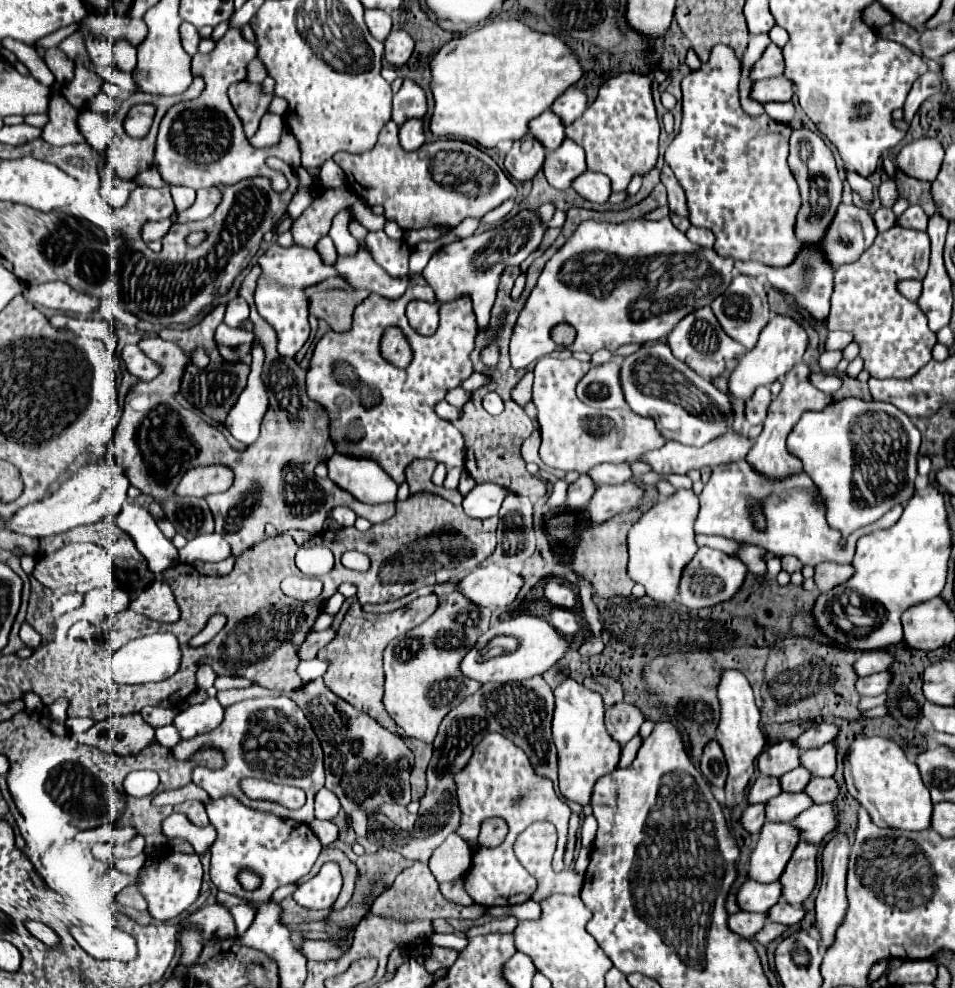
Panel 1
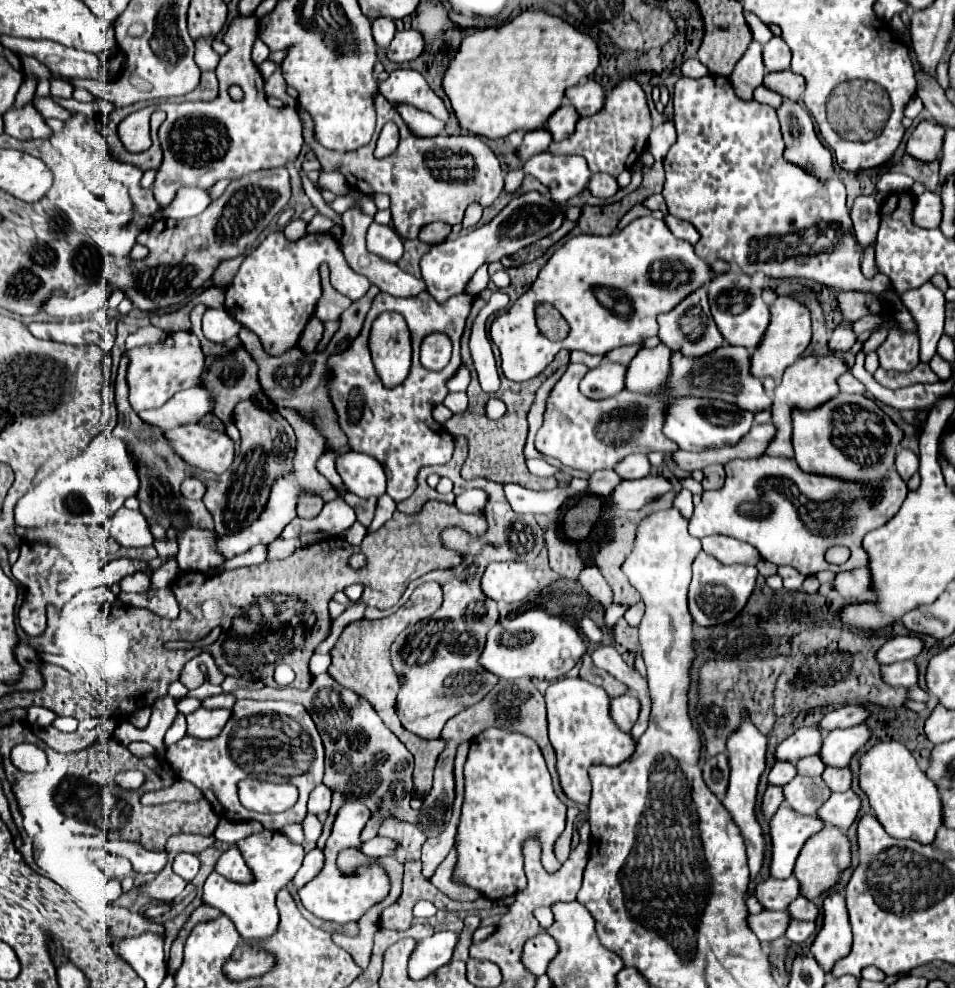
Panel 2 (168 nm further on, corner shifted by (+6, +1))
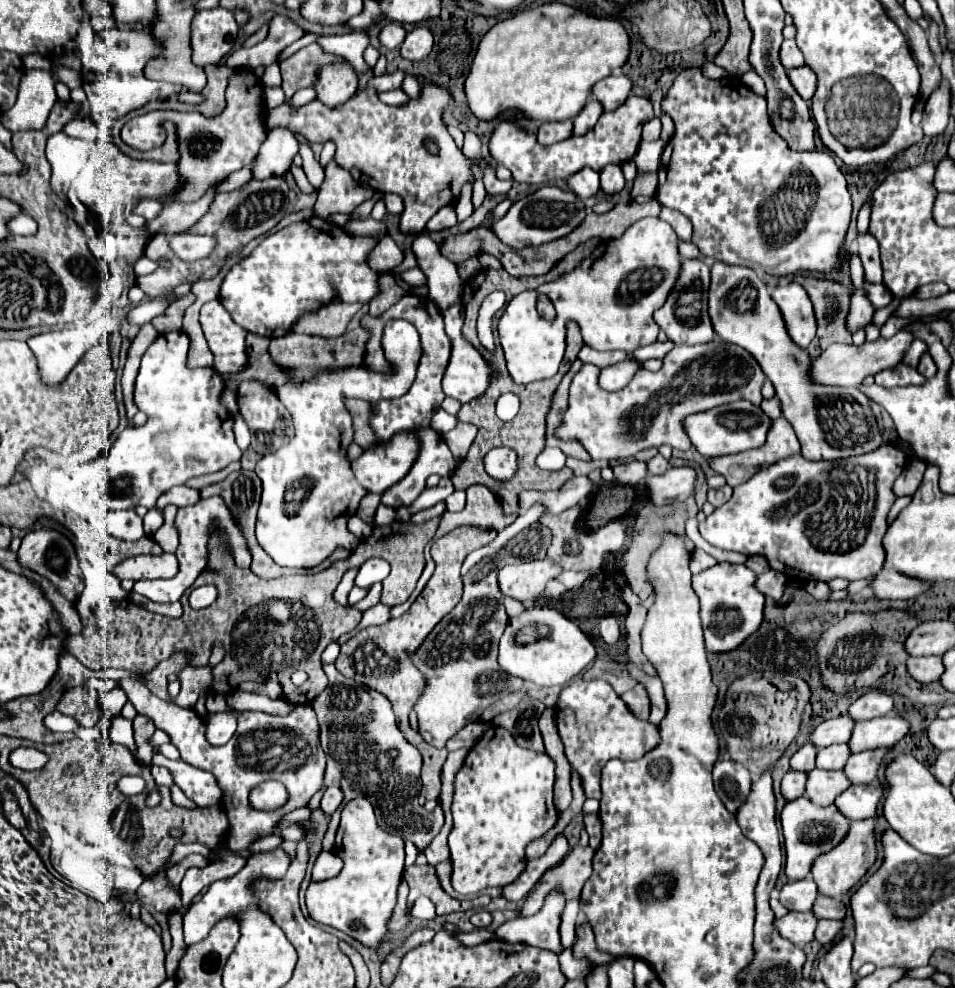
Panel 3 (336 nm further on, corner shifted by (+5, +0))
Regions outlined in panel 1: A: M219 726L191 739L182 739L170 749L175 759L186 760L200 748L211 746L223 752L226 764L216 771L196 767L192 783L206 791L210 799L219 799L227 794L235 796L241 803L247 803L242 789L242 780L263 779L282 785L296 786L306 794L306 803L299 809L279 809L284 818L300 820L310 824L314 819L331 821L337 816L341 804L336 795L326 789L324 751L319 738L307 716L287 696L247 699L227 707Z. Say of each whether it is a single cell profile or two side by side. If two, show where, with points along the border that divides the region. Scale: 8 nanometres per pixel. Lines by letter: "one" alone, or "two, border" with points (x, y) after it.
A: two, border (324, 786), (313, 797), (313, 813), (315, 818)

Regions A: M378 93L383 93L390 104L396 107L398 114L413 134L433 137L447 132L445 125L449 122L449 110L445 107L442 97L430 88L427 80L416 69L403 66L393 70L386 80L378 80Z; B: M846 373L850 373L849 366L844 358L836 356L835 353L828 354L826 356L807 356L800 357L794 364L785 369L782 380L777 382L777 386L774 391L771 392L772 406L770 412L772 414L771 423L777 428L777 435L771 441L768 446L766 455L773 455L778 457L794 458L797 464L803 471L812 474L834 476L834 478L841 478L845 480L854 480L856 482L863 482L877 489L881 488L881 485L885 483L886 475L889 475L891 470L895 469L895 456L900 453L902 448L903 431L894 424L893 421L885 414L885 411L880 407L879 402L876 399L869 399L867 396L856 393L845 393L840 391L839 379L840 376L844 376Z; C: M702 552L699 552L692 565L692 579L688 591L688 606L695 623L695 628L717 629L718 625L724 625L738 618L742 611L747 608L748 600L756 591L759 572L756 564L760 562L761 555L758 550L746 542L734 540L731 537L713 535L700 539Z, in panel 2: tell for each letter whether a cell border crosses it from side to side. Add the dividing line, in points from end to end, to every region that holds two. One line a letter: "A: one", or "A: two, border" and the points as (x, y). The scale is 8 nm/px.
A: two, border (396, 107), (400, 102), (408, 102), (420, 109), (431, 112), (446, 124)
B: two, border (839, 390), (821, 405), (811, 405), (807, 408), (795, 406), (790, 411), (794, 457)
C: two, border (702, 551), (710, 553), (722, 563), (744, 563), (755, 566)

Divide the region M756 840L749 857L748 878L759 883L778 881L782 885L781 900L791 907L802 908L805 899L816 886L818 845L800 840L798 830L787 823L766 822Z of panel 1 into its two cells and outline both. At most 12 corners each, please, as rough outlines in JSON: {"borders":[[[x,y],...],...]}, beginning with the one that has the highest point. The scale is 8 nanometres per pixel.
{"borders":[[[766,822],[748,878],[778,881],[800,841],[791,824]],[[800,840],[778,883],[802,904],[816,886],[818,845]]]}

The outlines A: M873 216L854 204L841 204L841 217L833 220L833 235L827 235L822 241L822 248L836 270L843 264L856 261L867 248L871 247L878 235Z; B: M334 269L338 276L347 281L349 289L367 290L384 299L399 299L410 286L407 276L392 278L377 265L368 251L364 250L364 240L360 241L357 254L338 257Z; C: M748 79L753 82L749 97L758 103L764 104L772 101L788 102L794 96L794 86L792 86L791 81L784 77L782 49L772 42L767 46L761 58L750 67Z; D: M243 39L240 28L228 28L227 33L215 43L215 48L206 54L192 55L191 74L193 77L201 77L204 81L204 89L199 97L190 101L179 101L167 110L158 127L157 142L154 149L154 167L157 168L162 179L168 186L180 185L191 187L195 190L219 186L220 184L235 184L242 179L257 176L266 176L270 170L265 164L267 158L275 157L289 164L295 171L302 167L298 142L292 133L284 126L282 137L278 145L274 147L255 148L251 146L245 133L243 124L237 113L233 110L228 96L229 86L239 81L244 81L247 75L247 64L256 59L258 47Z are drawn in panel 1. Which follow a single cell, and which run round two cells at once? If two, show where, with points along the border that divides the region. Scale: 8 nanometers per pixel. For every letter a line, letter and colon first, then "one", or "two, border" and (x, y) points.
A: one
B: one
C: two, border (783, 76), (762, 78), (753, 82)
D: one

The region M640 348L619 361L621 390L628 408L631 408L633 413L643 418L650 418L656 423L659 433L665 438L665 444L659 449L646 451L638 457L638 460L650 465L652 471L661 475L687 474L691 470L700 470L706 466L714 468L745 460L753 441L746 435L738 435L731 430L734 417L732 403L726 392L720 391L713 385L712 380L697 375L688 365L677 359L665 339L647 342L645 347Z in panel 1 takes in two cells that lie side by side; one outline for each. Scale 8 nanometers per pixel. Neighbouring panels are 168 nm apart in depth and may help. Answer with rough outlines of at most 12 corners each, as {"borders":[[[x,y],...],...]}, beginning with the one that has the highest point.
{"borders":[[[665,339],[619,361],[633,413],[665,440],[703,446],[732,403]],[[733,430],[694,447],[678,440],[638,457],[661,475],[745,460],[753,441]]]}

